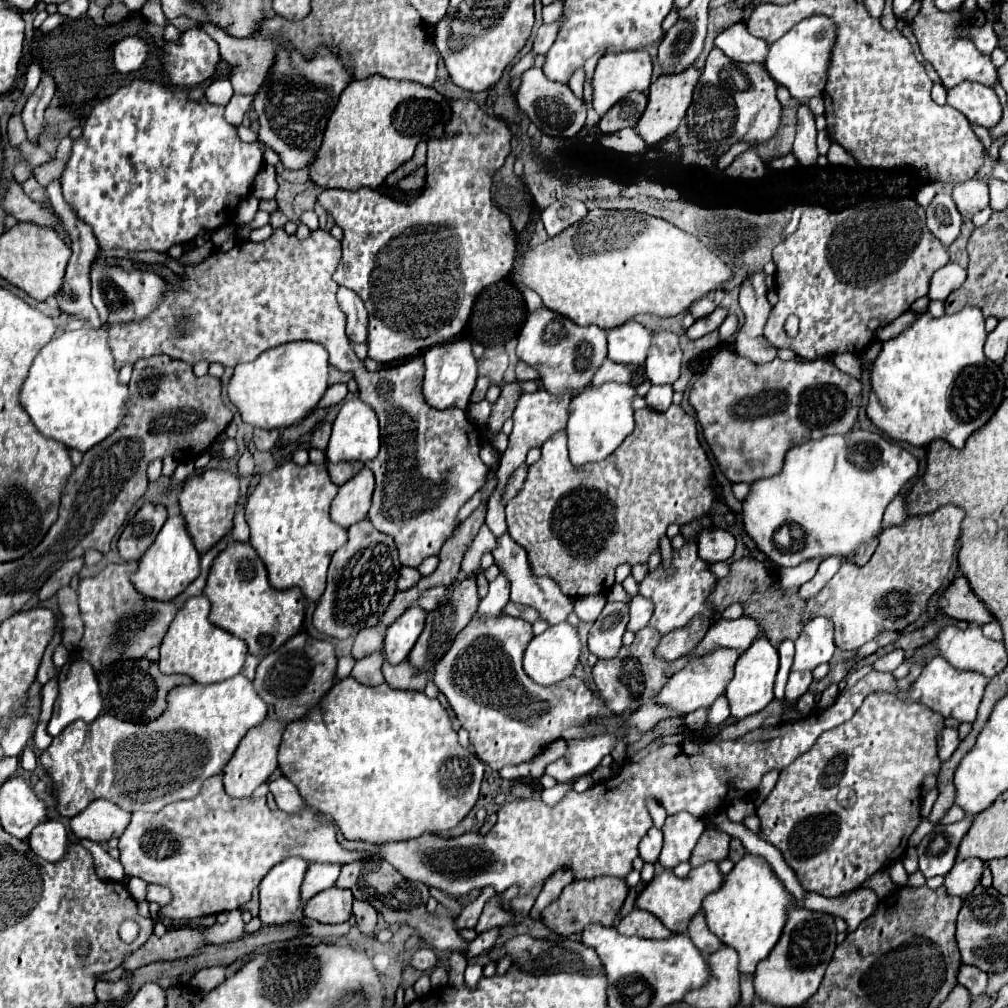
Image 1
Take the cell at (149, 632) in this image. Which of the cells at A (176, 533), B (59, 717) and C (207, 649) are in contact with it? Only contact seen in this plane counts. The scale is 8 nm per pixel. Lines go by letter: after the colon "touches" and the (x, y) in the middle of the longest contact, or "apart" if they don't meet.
A: touches (142, 592)
B: touches (86, 662)
C: touches (169, 624)

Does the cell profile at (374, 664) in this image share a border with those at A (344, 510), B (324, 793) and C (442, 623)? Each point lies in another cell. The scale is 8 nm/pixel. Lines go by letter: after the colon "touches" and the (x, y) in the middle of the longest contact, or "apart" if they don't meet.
A: apart
B: touches (365, 684)
C: apart

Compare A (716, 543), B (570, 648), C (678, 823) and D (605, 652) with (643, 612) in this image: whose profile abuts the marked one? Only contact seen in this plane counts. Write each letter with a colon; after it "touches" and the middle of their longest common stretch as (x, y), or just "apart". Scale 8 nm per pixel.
A: apart
B: apart
C: apart
D: touches (629, 616)

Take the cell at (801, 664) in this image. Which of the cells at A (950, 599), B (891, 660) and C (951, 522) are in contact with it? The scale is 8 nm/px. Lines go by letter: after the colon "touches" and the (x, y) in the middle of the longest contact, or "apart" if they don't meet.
A: apart
B: apart
C: touches (832, 623)

